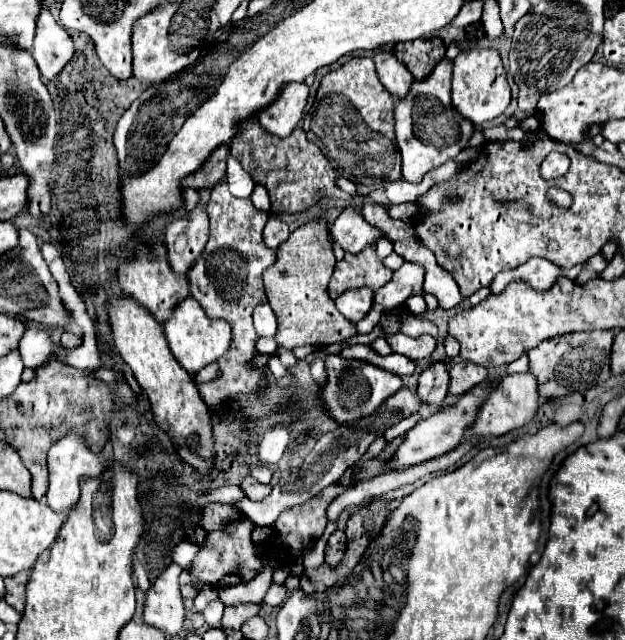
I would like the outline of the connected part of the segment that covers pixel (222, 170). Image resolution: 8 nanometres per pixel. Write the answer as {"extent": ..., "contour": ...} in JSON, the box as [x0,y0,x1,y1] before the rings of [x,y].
{"extent":[184,145,228,189],"contour":[[[220,145],[218,149],[214,149],[210,159],[206,159],[206,165],[202,165],[198,173],[192,173],[190,177],[186,177],[184,183],[188,183],[188,187],[194,187],[194,189],[216,185],[226,175],[226,157],[228,157],[228,145]]]}

